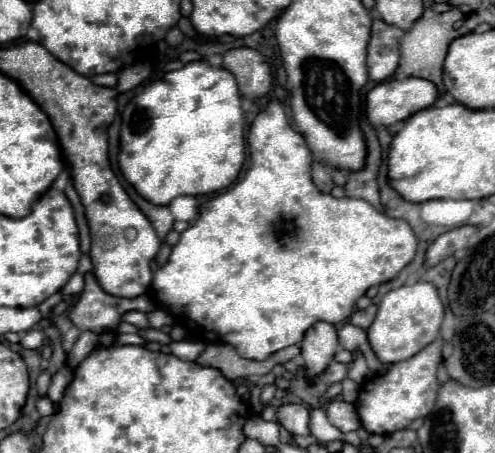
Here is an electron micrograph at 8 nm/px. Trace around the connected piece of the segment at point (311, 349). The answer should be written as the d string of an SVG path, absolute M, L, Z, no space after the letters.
M313 324L301 342L301 356L305 360L305 378L313 382L329 366L335 352L339 350L337 330L333 324Z

